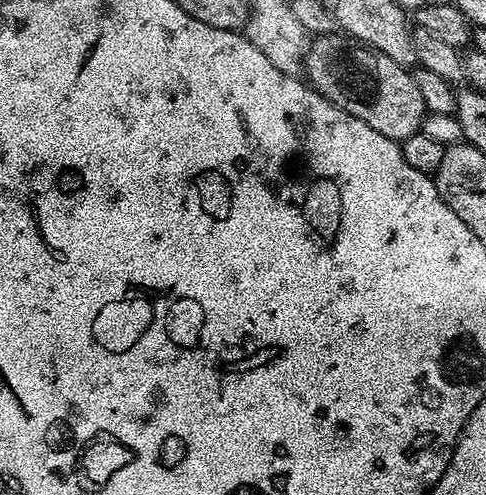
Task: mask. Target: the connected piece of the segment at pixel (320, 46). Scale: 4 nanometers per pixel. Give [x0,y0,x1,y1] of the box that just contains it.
[302,34,426,142]

